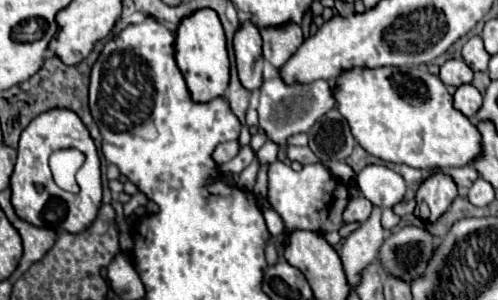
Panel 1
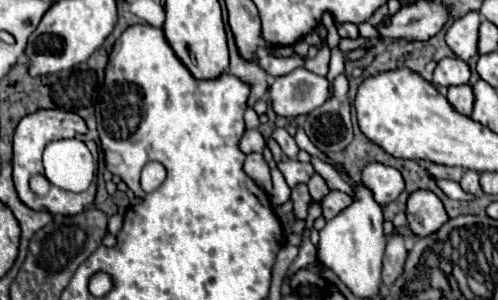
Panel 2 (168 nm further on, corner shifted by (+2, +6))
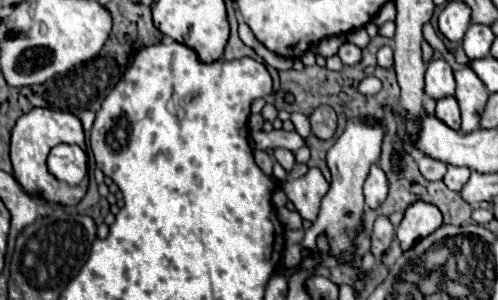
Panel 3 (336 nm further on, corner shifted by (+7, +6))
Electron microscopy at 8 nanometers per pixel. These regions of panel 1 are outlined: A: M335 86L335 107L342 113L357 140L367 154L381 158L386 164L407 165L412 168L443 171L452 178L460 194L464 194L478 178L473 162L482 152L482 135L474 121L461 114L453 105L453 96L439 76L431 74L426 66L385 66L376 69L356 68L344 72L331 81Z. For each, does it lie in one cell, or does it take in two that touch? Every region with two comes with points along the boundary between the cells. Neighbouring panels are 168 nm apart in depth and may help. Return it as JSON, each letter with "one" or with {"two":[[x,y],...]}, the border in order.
{"A":{"two":[[472,165],[452,166],[442,170]]}}

